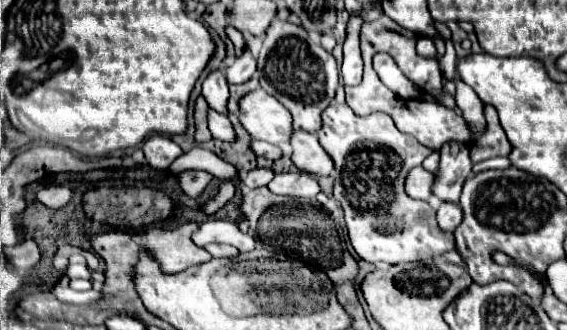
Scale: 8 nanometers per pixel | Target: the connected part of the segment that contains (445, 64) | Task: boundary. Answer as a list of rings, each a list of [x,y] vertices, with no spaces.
[[[443,39],[443,41],[445,41],[446,51],[441,59],[439,59],[440,69],[443,76],[447,80],[455,82],[457,80],[457,77],[455,75],[457,56],[454,48],[454,43],[451,39]]]

